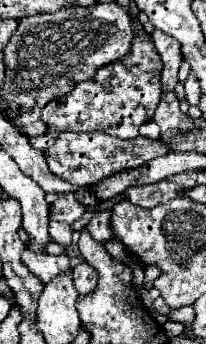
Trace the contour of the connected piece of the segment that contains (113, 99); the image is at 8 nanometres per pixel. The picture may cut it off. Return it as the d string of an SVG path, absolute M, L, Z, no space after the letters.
M132 24L132 29L135 37L131 41L131 53L115 63L103 65L97 69L95 77L75 85L67 97L59 97L43 107L41 121L45 123L47 133L53 133L53 137L57 137L63 131L103 131L119 139L139 137L139 127L153 119L157 103L161 101L163 63L153 47L151 35L147 35L139 25Z

